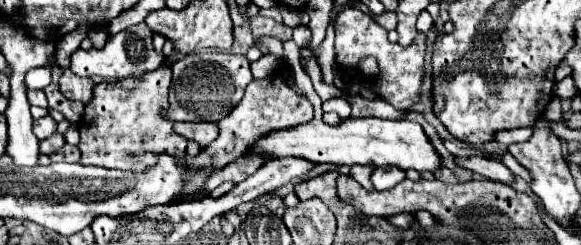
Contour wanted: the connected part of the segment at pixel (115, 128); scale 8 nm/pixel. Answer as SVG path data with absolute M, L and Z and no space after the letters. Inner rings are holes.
M161 64L157 70L141 78L125 78L123 82L101 82L93 88L93 100L85 104L85 114L79 126L83 166L101 166L117 170L145 172L157 162L159 154L185 156L187 142L173 132L173 122L161 114L167 110L167 90L171 84L171 68Z

